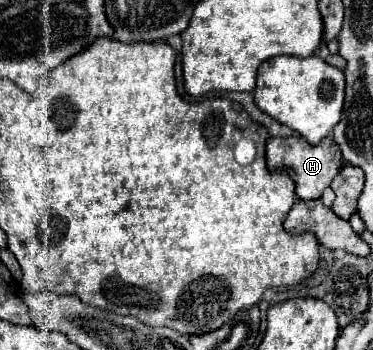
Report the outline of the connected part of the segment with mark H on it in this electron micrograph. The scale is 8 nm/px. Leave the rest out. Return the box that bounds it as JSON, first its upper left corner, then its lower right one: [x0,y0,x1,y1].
[266,134,342,200]

